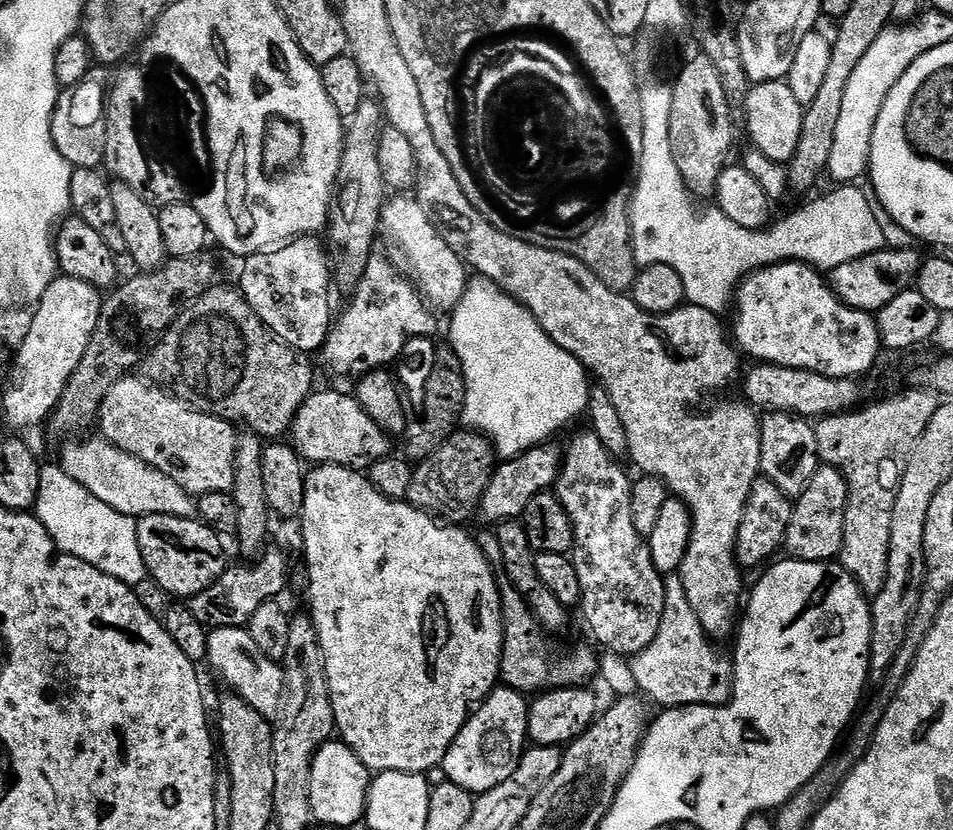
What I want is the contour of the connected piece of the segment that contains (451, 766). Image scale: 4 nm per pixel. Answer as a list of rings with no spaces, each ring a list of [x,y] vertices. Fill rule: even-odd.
[[[509,691],[504,695],[508,696],[493,694],[485,698],[462,726],[450,750],[446,750],[443,775],[450,782],[462,786],[462,790],[479,794],[494,790],[494,786],[502,786],[502,782],[514,774],[526,751],[528,717],[524,713],[528,711],[529,701],[518,692]],[[516,712],[520,712],[520,716],[516,716]]]

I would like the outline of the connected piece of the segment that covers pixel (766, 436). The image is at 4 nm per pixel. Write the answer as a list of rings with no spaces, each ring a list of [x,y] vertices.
[[[770,411],[760,422],[760,475],[770,478],[782,494],[795,498],[806,494],[814,470],[821,466],[815,427],[807,419],[792,412]]]

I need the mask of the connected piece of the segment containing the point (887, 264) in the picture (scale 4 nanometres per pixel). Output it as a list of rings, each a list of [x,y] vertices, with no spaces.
[[[885,247],[880,252],[866,254],[865,257],[854,258],[850,262],[842,262],[830,273],[830,287],[833,294],[847,308],[857,308],[869,314],[878,314],[898,294],[909,291],[915,285],[916,275],[920,272],[922,256],[916,253],[915,247]]]

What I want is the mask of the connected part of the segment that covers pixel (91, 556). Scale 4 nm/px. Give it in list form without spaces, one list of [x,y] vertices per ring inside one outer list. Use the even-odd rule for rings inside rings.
[[[45,463],[40,469],[38,498],[34,514],[46,526],[57,549],[106,574],[118,578],[118,582],[137,586],[146,580],[146,562],[142,562],[142,550],[138,550],[136,520],[120,514],[113,507],[102,502],[66,474],[59,463]]]

